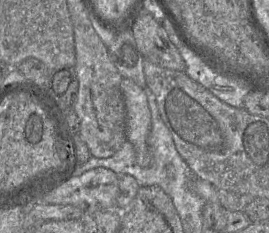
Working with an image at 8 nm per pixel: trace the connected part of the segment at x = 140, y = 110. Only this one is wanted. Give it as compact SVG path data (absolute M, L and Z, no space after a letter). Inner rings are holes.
M128 78L121 81L121 91L126 110L126 139L135 151L136 162L147 168L151 165L152 155L147 144L151 127L151 114L144 89Z

